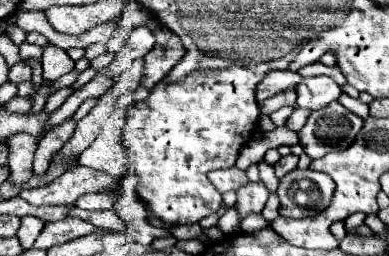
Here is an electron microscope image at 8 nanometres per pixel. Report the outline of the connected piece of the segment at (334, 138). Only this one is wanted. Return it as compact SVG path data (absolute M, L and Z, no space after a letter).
M339 102L311 112L307 124L299 132L299 140L309 158L321 158L329 152L347 148L357 132L361 130L363 120L343 108Z

